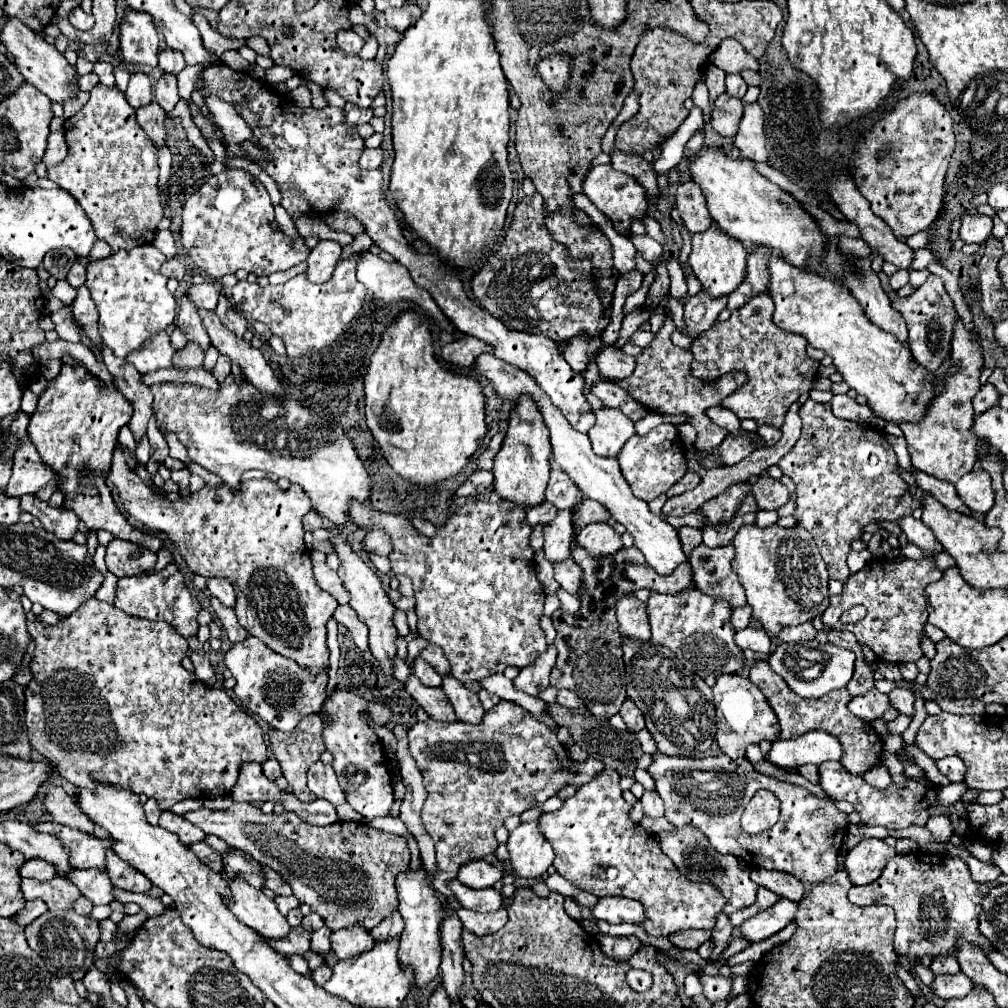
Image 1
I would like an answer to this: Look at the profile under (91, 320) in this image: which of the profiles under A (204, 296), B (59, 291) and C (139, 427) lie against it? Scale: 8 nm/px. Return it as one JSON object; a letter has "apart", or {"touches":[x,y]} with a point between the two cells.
{"A":"apart","B":{"touches":[75,298]},"C":{"touches":[102,353]}}

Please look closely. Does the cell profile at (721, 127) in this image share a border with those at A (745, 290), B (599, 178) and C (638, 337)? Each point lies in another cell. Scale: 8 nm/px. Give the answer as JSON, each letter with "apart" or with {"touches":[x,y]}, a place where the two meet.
{"A":"apart","B":"apart","C":"apart"}

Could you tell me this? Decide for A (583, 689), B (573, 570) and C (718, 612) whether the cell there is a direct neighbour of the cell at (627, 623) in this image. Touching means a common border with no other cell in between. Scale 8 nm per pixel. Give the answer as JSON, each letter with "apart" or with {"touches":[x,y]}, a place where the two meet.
{"A":{"touches":[616,615]},"B":"apart","C":{"touches":[648,622]}}

